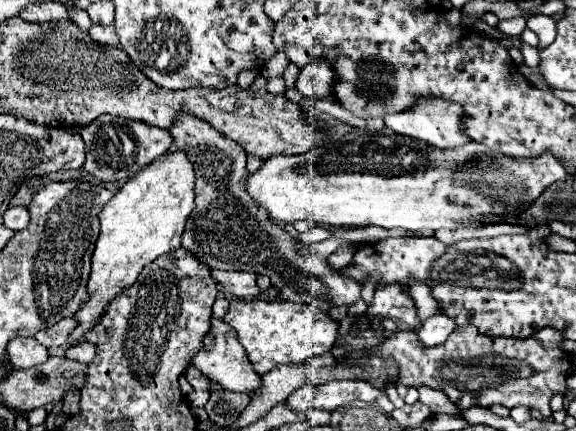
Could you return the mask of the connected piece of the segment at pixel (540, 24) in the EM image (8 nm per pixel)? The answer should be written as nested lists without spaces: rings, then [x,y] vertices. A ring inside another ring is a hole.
[[[530,16],[530,18],[526,18],[526,26],[538,34],[538,38],[540,38],[538,48],[546,46],[548,42],[552,42],[556,38],[556,20],[550,16]]]

